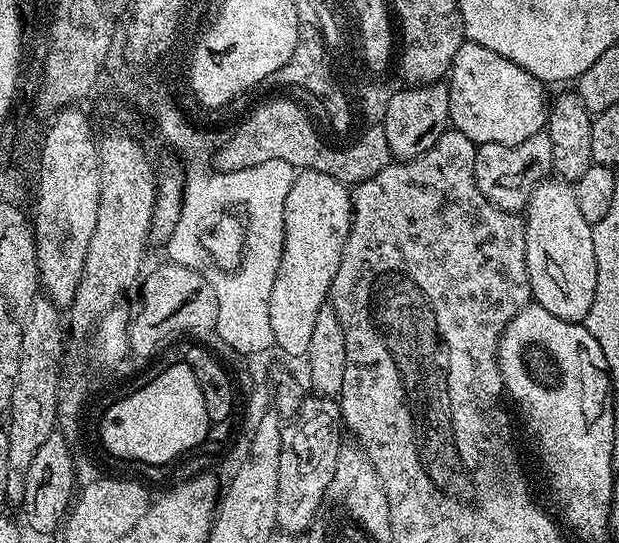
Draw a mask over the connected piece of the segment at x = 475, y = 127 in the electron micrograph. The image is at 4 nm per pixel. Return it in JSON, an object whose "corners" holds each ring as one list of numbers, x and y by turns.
{"corners":[[464,40,454,56,447,86,450,91,450,124,476,145,489,142,515,146,546,128,549,97,545,95,544,82,537,80,512,60,505,59,504,56,487,47,481,47,480,44]]}

